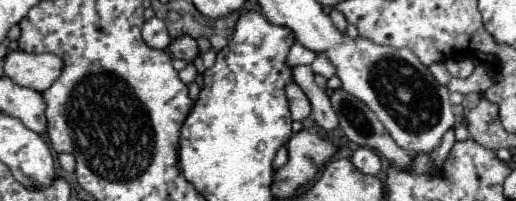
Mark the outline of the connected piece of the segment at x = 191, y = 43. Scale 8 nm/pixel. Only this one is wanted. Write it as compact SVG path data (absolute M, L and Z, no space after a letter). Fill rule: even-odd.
M180 35L180 37L172 39L168 51L172 57L180 57L190 63L198 55L198 45L196 45L196 39L192 39L190 35Z

